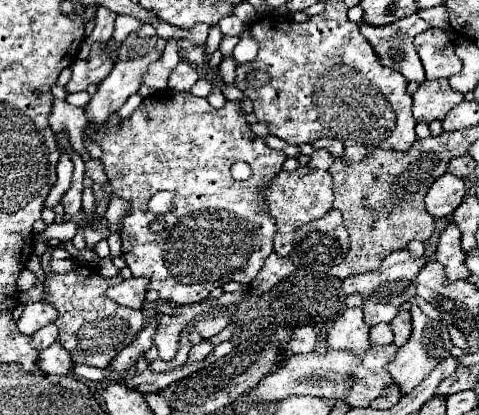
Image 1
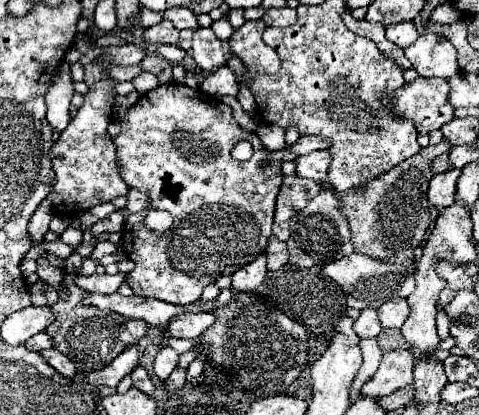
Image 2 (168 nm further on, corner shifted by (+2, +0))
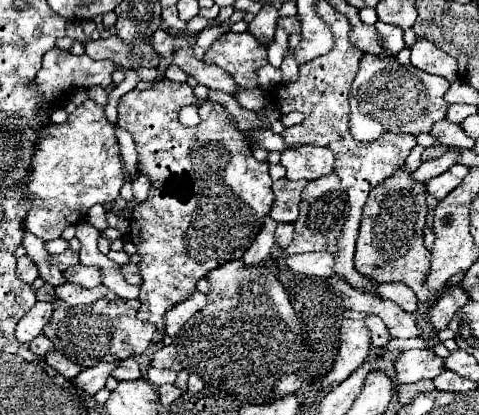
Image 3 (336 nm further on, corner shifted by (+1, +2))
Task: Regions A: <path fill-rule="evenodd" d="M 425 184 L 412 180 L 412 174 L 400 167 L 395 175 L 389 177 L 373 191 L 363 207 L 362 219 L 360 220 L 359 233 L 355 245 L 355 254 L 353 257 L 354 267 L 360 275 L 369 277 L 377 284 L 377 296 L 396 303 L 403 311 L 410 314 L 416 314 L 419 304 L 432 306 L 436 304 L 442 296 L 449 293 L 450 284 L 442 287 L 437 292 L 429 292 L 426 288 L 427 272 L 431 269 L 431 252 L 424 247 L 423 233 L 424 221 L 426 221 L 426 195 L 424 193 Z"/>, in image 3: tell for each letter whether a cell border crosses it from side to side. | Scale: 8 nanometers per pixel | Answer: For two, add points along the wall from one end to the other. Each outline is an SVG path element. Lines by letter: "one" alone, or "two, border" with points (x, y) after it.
A: two, border (377, 284), (387, 281), (404, 282), (415, 293), (419, 303)

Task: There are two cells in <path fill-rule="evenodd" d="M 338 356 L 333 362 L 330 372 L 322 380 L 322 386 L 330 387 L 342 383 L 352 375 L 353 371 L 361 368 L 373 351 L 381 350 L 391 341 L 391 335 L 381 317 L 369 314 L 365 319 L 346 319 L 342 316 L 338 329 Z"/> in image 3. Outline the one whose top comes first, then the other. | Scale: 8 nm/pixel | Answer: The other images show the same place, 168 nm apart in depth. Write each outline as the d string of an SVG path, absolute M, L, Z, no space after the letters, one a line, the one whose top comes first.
M369 314L365 316L365 323L368 326L369 335L372 347L377 350L381 350L387 343L391 341L391 335L387 326L384 324L384 320L381 317Z
M342 316L338 338L338 356L330 372L327 372L326 378L322 380L322 386L326 390L348 379L353 371L361 368L361 365L372 355L370 349L373 351L365 319L356 321Z

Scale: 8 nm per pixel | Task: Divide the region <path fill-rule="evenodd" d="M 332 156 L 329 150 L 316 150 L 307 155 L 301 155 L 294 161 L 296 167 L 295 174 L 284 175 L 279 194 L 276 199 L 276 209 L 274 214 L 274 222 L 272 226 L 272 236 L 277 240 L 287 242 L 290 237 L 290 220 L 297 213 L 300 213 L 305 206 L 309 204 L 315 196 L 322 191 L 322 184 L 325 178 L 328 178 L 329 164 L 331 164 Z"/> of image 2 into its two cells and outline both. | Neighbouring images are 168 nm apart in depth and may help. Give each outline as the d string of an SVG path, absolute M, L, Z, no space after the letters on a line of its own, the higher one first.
M316 150L307 155L301 155L294 161L295 165L297 165L295 174L323 184L323 180L328 178L328 169L331 161L332 156L329 150Z
M284 175L279 194L276 199L276 209L272 226L272 236L277 240L287 242L290 237L290 220L300 213L315 196L322 191L322 184L293 175Z

